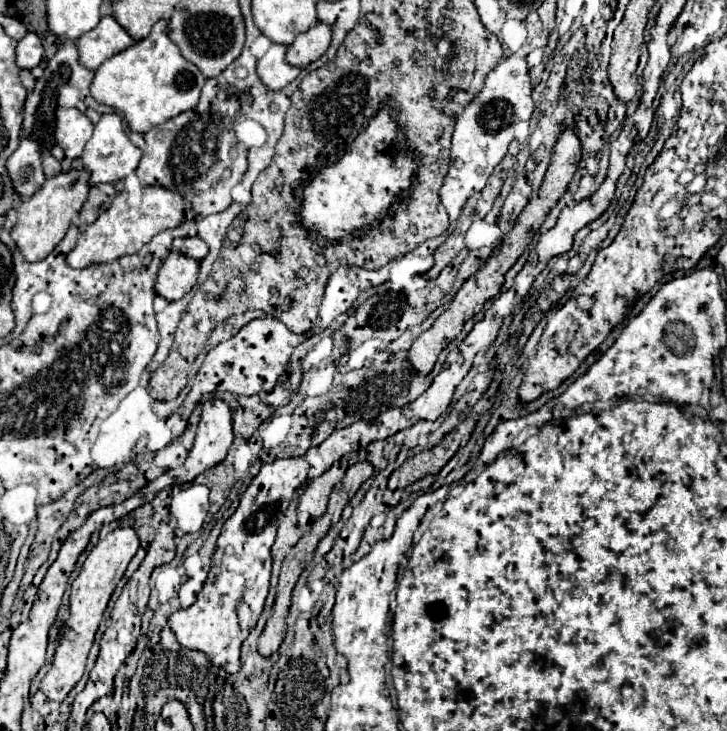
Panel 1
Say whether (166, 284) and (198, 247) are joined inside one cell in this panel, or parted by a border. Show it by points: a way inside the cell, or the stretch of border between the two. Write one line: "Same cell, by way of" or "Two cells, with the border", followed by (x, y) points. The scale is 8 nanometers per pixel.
Two cells, with the border (172, 251), (180, 252), (185, 256), (194, 258), (195, 260), (199, 261)

